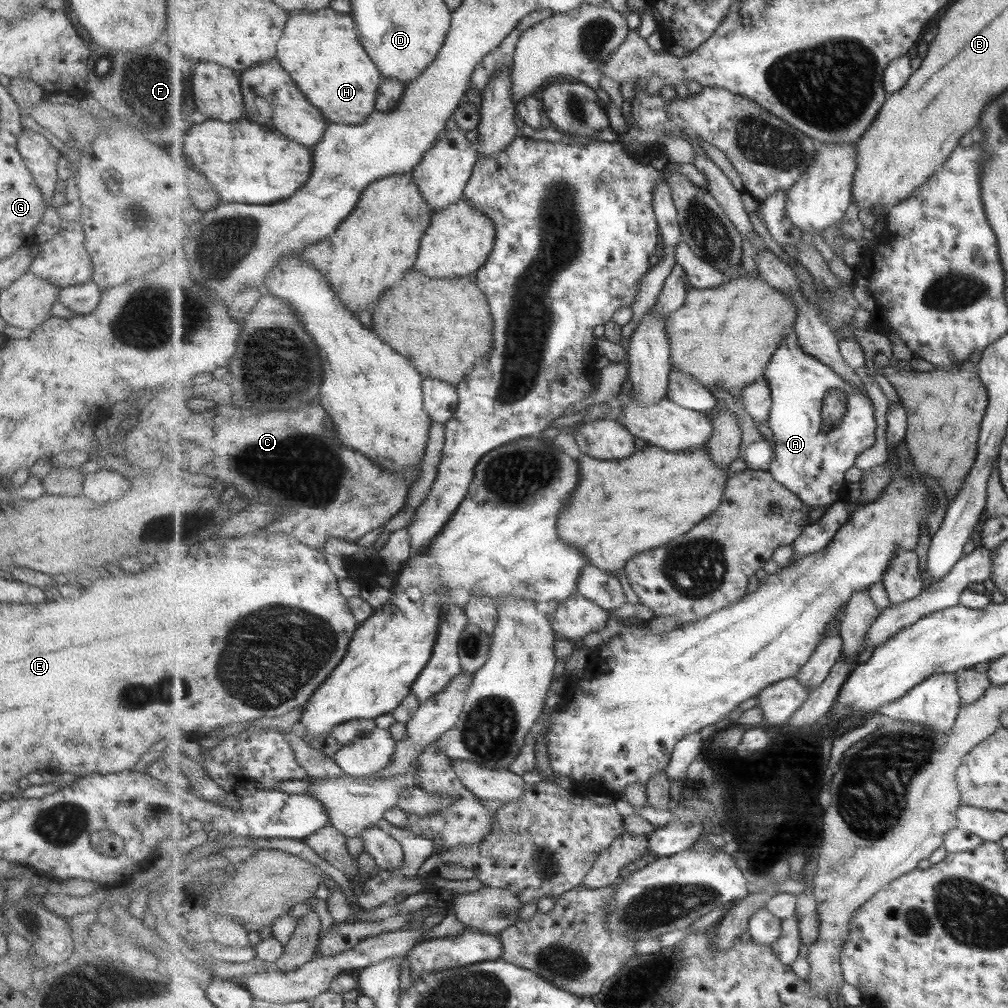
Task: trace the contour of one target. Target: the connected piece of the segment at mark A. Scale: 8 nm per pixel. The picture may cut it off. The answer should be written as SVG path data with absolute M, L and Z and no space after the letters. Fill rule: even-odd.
M794 326L793 330L787 334L787 338L783 338L783 342L775 356L771 358L771 364L767 366L764 376L769 381L771 399L773 399L768 424L773 432L773 451L776 455L768 472L791 492L798 494L799 498L802 498L802 501L811 508L816 506L829 508L833 503L844 500L847 472L854 469L857 458L863 452L867 452L869 448L873 448L877 442L877 418L875 418L875 406L873 406L871 398L857 394L853 383L843 380L831 366L823 364L821 360L817 360L815 356L805 352L799 344L799 335L795 332ZM831 389L843 389L845 392L847 415L832 430L822 432L823 406L825 406L827 394L831 394Z

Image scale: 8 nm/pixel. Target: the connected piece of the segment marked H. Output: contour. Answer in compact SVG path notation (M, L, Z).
M330 7L329 10L321 10L315 14L313 12L293 14L282 40L279 41L277 58L281 66L295 79L303 94L306 94L307 98L322 110L329 123L362 125L376 111L378 90L384 78L381 71L377 70L375 62L365 52L359 38L360 32L351 15L341 16L341 13Z

